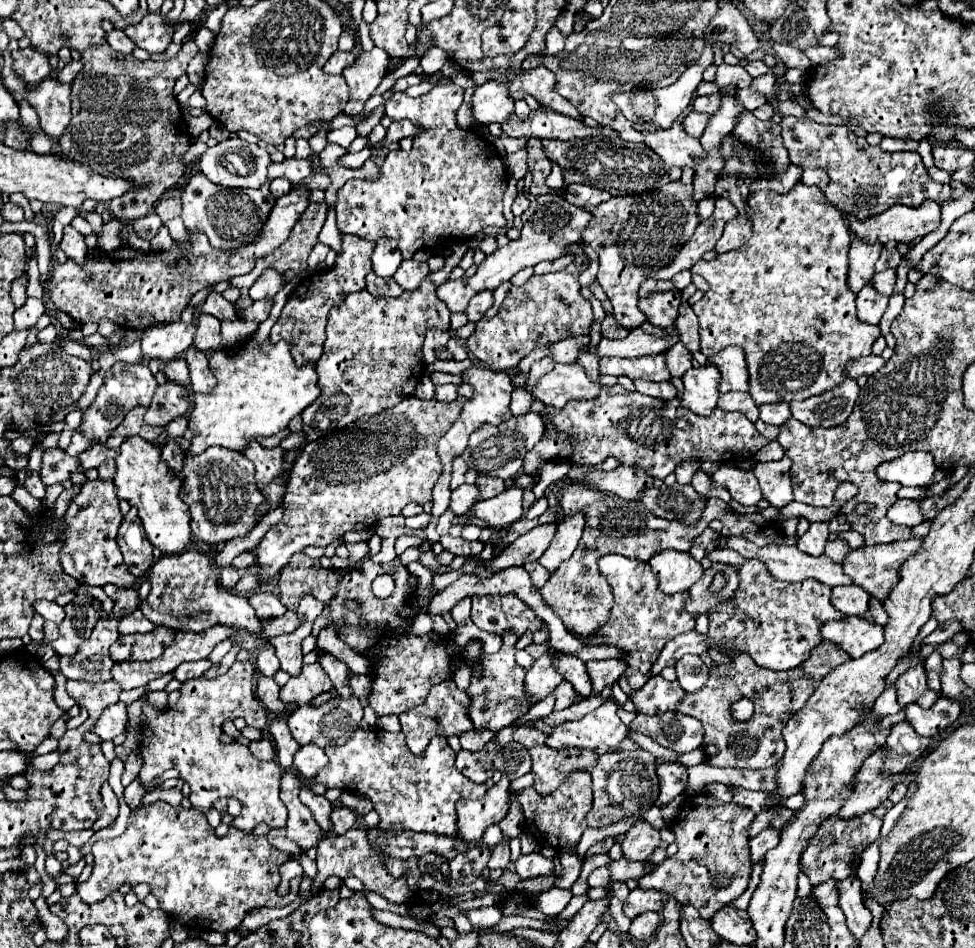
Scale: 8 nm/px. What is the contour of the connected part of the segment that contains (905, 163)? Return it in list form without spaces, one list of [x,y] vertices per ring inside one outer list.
[[[784,117],[780,125],[790,163],[820,169],[824,167],[830,177],[824,195],[830,205],[844,213],[844,217],[852,215],[858,221],[864,221],[868,217],[880,215],[892,205],[918,207],[926,199],[946,203],[952,195],[950,185],[936,183],[928,177],[918,153],[886,153],[880,147],[868,145],[864,137],[852,133],[846,125],[820,125],[808,117]]]

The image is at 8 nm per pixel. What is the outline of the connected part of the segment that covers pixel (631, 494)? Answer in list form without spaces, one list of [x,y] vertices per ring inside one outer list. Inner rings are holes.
[[[618,465],[614,471],[608,471],[608,473],[596,471],[590,475],[584,475],[580,469],[572,467],[568,477],[572,481],[586,481],[598,491],[612,493],[612,495],[618,495],[628,501],[638,499],[640,493],[644,489],[652,487],[652,483],[654,483],[654,479],[644,469],[636,469],[636,467],[628,467],[628,465]]]

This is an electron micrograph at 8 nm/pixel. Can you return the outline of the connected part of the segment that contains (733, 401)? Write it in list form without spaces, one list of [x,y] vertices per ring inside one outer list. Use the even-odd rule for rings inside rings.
[[[732,391],[732,393],[726,393],[718,399],[718,407],[724,409],[724,411],[740,411],[744,413],[752,423],[758,421],[758,407],[756,403],[752,401],[750,393],[740,393],[740,391]]]

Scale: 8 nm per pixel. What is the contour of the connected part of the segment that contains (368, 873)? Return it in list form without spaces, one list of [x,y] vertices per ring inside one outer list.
[[[350,829],[348,833],[334,837],[334,839],[324,839],[320,841],[318,849],[316,849],[316,865],[318,865],[318,875],[313,879],[312,889],[310,893],[312,896],[319,893],[322,888],[322,883],[330,877],[336,875],[340,879],[346,877],[358,877],[358,879],[366,885],[366,889],[380,893],[382,897],[386,897],[390,903],[410,903],[414,893],[408,887],[406,878],[392,879],[392,875],[384,869],[382,863],[382,855],[376,855],[368,843],[366,831],[362,829]]]

